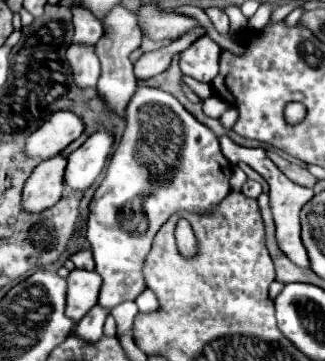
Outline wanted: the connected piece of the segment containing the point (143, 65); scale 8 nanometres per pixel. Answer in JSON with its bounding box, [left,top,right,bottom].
[135,27,207,79]

